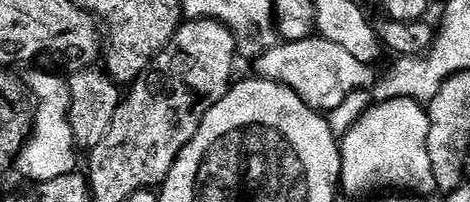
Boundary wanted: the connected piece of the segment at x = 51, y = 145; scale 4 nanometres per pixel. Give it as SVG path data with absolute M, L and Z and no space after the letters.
M34 74L28 78L28 89L36 103L34 128L26 145L18 153L17 173L22 173L30 184L56 180L56 176L75 173L76 147L70 123L70 83L54 74Z

